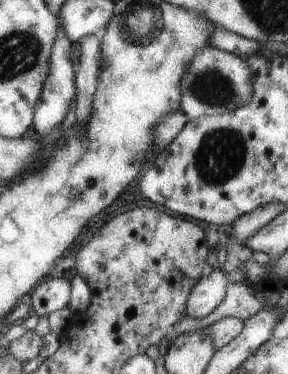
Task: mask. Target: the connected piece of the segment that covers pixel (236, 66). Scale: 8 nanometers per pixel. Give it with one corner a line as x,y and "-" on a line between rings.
206,46
197,51
193,61
189,63
184,77
182,77
182,91
180,111
185,114
187,121
208,115
220,115
233,112
239,107
246,105
253,94
253,76
249,73
249,64
241,56
231,54
216,48

